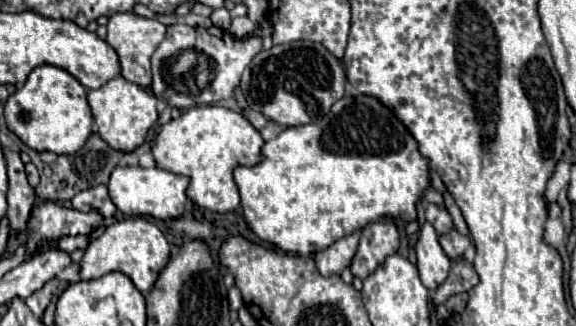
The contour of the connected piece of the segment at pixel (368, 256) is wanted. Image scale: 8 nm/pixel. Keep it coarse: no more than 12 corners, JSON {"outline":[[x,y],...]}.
{"outline":[[368,223],[350,265],[368,277],[398,251],[396,223]]}

